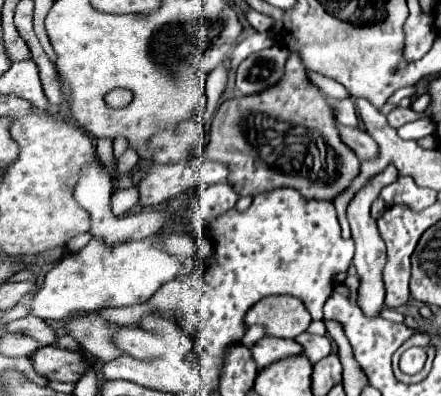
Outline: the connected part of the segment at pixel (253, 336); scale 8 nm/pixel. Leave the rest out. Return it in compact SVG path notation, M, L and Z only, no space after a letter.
M260 325L251 326L242 339L242 344L251 348L259 339L265 335L265 328Z

